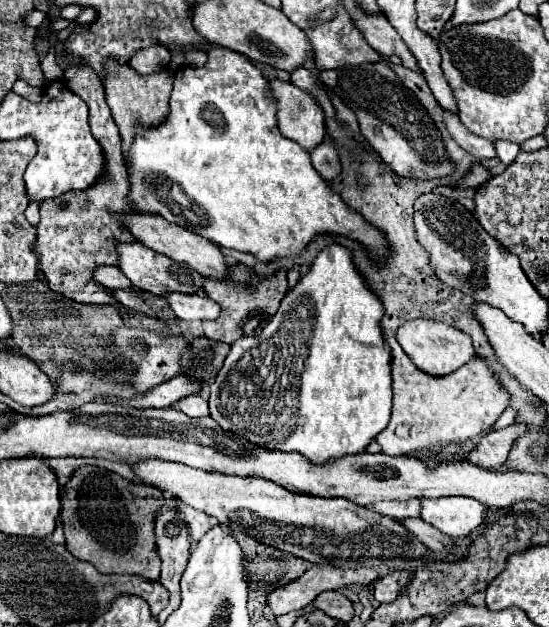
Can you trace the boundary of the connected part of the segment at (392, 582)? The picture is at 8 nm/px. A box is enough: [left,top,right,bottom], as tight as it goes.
[373,570,411,602]

